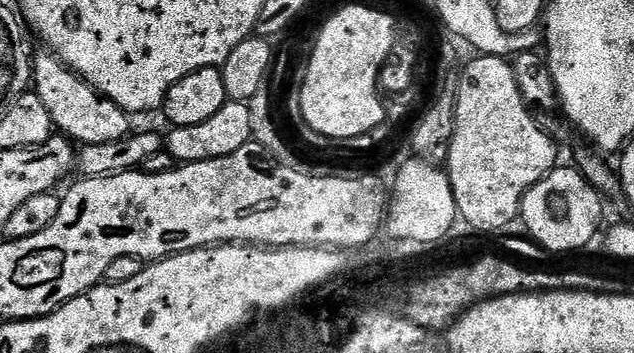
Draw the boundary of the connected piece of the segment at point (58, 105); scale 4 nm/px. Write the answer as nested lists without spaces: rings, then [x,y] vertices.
[[[49,52],[35,53],[32,58],[32,90],[44,100],[44,108],[48,108],[53,129],[75,144],[91,146],[92,144],[108,144],[112,140],[120,140],[131,133],[131,115],[121,110],[112,100],[97,94],[79,74],[63,66]]]

